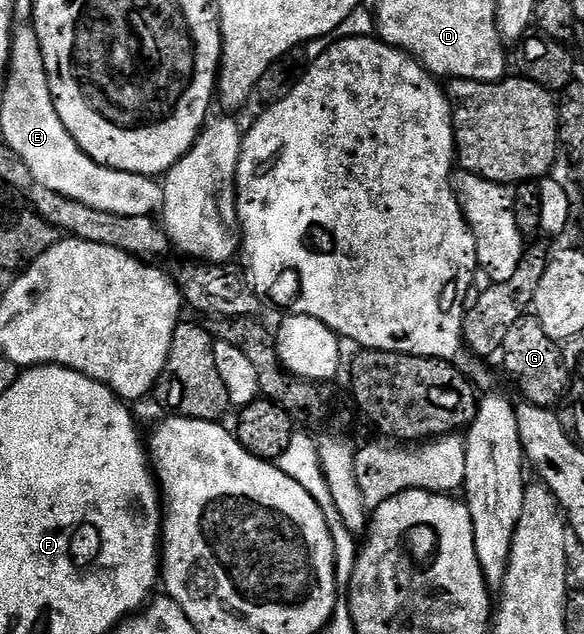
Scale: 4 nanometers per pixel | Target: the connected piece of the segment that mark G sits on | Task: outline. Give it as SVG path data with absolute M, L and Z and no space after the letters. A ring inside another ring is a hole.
M524 315L517 319L505 334L501 358L503 357L504 363L507 364L512 379L519 384L519 389L523 392L522 400L526 404L550 409L564 400L568 392L567 365L563 362L563 353L559 349L562 349L560 342L545 335L545 327L541 327L539 318L534 315Z

